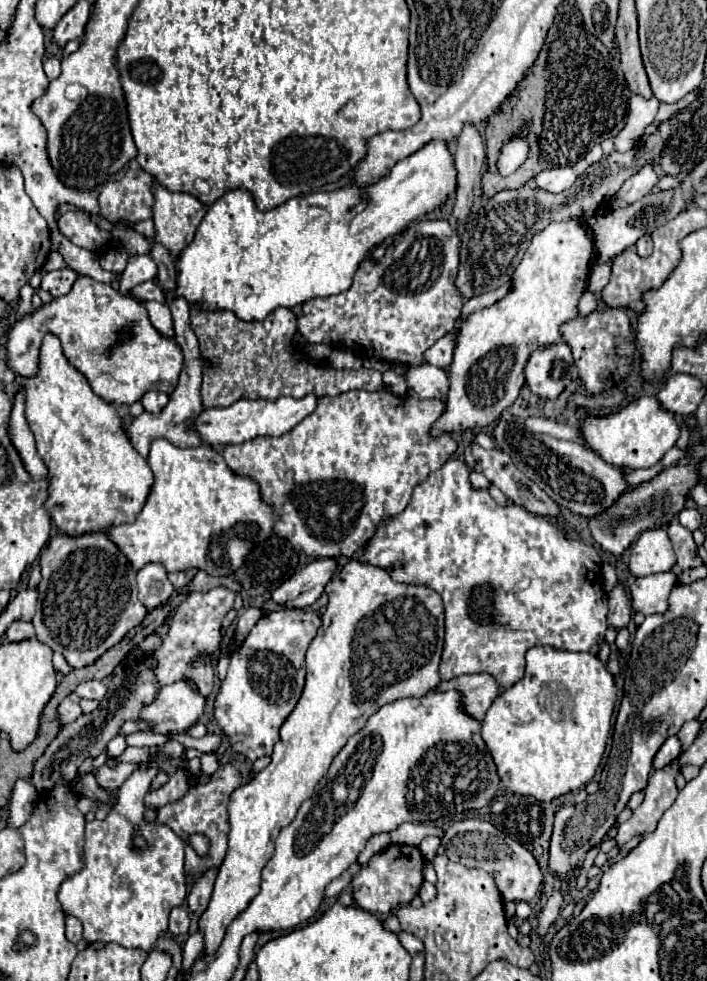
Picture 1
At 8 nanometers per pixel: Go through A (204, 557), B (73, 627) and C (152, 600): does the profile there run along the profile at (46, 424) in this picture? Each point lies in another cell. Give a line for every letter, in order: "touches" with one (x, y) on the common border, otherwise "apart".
A: touches (145, 499)
B: touches (82, 533)
C: apart

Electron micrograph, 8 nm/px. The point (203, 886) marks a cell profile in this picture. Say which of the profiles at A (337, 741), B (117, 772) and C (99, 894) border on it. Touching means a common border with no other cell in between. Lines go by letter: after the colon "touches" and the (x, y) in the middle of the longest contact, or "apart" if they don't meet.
A: touches (211, 893)
B: apart
C: touches (186, 896)

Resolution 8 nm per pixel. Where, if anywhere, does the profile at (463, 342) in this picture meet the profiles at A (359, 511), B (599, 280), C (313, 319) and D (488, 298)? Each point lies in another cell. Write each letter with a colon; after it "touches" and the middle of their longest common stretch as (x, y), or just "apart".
A: touches (437, 419)
B: touches (589, 275)
C: touches (454, 323)
D: touches (488, 305)

